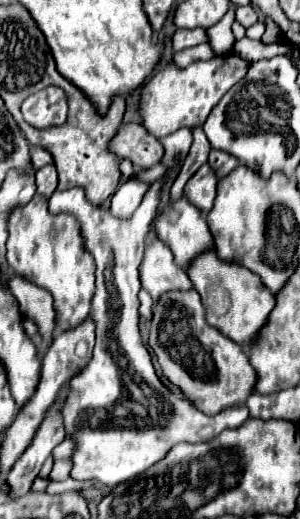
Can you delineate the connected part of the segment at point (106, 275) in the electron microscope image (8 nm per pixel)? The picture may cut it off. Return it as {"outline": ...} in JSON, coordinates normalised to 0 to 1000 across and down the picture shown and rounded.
{"outline":[[[607,247],[607,250],[580,254],[573,262],[540,266],[533,277],[547,285],[547,301],[540,301],[533,316],[553,324],[553,335],[500,355],[467,397],[453,401],[453,408],[433,420],[387,420],[360,405],[307,397],[300,389],[287,389],[273,362],[213,366],[213,370],[187,366],[167,382],[167,408],[173,412],[227,408],[227,412],[253,416],[253,424],[273,432],[273,455],[287,462],[287,478],[300,482],[300,489],[313,493],[313,505],[320,505],[320,566],[307,574],[307,605],[300,605],[307,620],[320,624],[313,686],[307,686],[300,701],[260,724],[247,724],[233,732],[233,740],[227,740],[233,755],[227,755],[227,767],[220,767],[207,790],[200,790],[220,840],[233,840],[247,848],[247,875],[233,882],[240,886],[233,921],[240,925],[327,925],[333,933],[347,933],[360,940],[380,940],[387,933],[407,933],[453,913],[473,913],[487,902],[500,902],[507,894],[540,886],[540,879],[553,879],[553,871],[580,855],[593,855],[593,852],[693,852],[713,840],[727,840],[740,829],[787,825],[827,805],[827,786],[813,778],[753,786],[720,802],[680,802],[673,794],[660,794],[633,778],[580,782],[580,759],[527,732],[513,705],[507,705],[507,694],[500,694],[500,678],[487,674],[487,667],[467,651],[467,640],[460,640],[460,574],[453,574],[453,566],[467,559],[460,509],[473,505],[473,493],[480,493],[487,459],[507,443],[507,424],[520,420],[520,405],[533,393],[533,374],[540,374],[547,355],[553,355],[553,343],[620,308],[620,297],[627,297],[633,277],[640,277],[640,254]]]}

